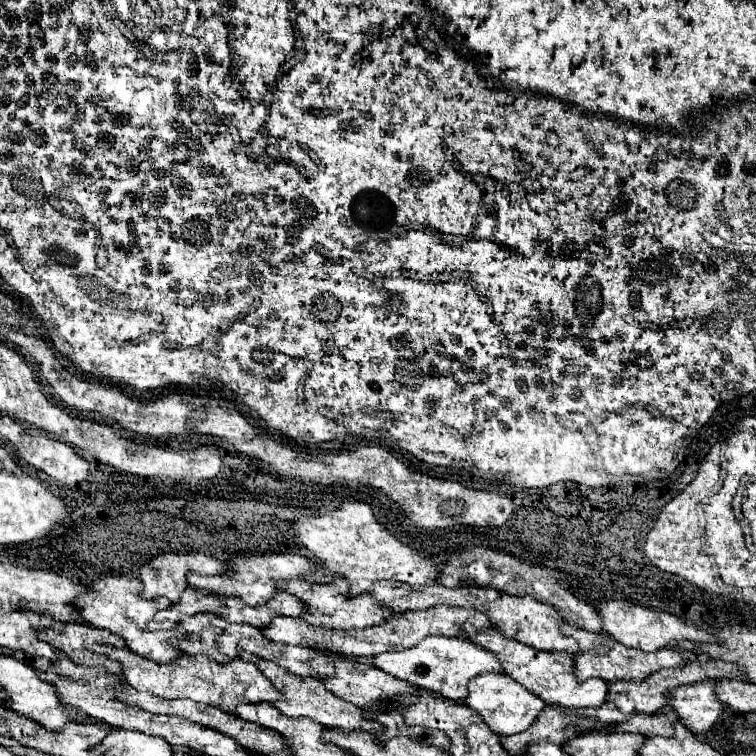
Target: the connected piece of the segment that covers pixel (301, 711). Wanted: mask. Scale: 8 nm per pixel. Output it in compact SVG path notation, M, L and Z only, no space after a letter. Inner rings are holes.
M245 651L239 653L241 659L245 661L251 661L259 667L259 671L263 675L267 675L267 679L275 685L275 689L279 689L281 693L281 699L279 701L273 701L273 705L287 717L309 717L313 719L315 723L321 723L325 727L341 727L341 729L347 729L347 731L371 731L371 733L377 733L377 731L383 731L383 725L379 725L377 721L365 721L363 719L363 713L359 707L343 701L341 697L335 697L331 691L327 691L323 687L323 683L319 679L313 679L313 677L297 677L289 671L285 671L283 667L275 665L273 661L265 661L265 659L259 659L255 655L249 655Z

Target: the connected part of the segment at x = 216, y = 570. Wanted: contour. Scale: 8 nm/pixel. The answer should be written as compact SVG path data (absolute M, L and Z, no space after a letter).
M161 553L153 555L155 561L149 561L139 569L139 581L143 583L143 597L167 597L177 601L181 591L187 587L185 573L195 571L203 575L219 575L225 569L225 563L205 555L205 553Z

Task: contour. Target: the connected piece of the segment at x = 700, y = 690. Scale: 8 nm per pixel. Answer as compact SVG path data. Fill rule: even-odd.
M707 679L695 685L679 685L679 689L667 693L667 705L679 713L681 723L695 735L707 733L723 713L723 705L711 687L713 681Z

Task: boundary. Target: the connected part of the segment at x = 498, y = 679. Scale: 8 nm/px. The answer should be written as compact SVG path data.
M481 673L479 677L475 677L475 681L471 681L469 685L465 703L483 717L483 721L495 735L515 735L525 731L545 707L539 697L533 697L533 693L523 689L515 679L501 673Z

